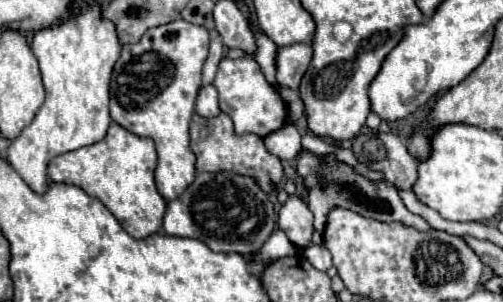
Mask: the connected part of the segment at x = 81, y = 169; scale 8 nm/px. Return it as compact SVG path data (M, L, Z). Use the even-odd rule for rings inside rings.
M113 122L101 142L53 158L47 166L47 176L53 182L65 182L83 188L89 196L99 198L113 212L129 236L147 238L155 232L161 232L161 220L167 206L165 198L155 188L155 166L155 142L151 138L139 138Z

